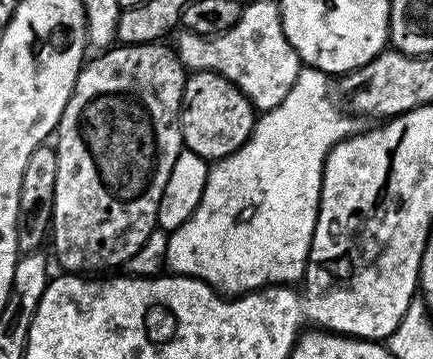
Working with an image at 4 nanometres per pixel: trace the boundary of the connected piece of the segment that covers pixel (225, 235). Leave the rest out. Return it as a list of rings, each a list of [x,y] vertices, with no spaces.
[[[307,65],[301,66],[298,73],[298,81],[286,93],[285,99],[272,111],[263,112],[257,118],[252,136],[241,145],[237,151],[230,153],[224,159],[217,159],[209,166],[208,184],[206,189],[202,189],[202,201],[198,201],[198,209],[178,229],[174,229],[168,236],[168,248],[166,249],[164,262],[167,270],[174,275],[189,275],[195,279],[200,279],[225,297],[235,297],[246,295],[249,291],[259,291],[261,287],[274,287],[277,285],[296,285],[303,280],[304,270],[308,264],[308,250],[314,237],[314,225],[320,212],[320,190],[322,189],[322,173],[324,172],[324,162],[328,154],[344,139],[357,134],[357,120],[339,102],[332,100],[334,87],[330,84],[330,77],[324,71],[319,71]]]

